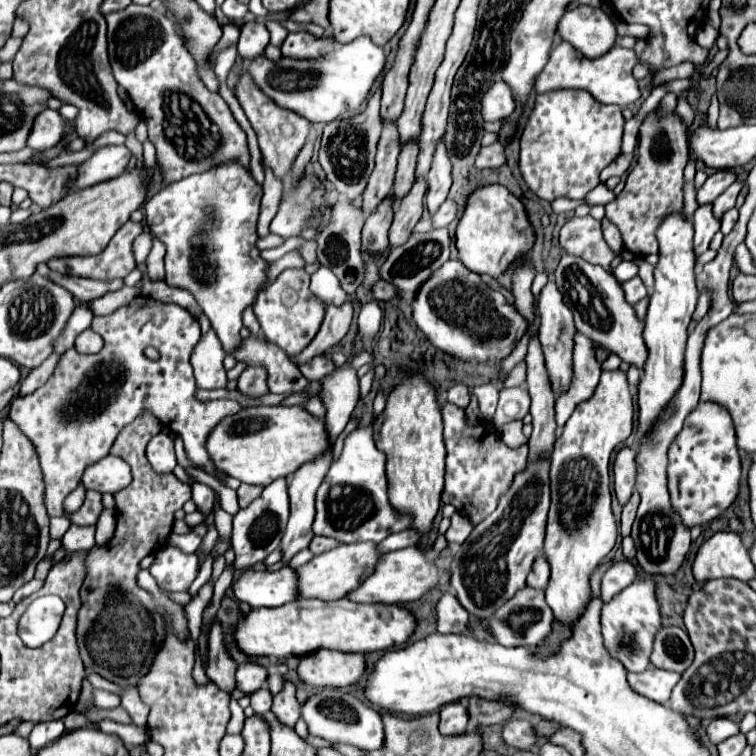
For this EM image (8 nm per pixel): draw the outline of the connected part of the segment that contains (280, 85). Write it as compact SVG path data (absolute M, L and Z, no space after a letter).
M361 36L317 60L295 60L283 56L279 62L271 62L261 56L249 62L247 70L259 84L259 88L279 106L297 112L313 124L327 124L355 116L361 110L361 104L367 102L375 80L383 74L385 64L385 50L373 44L369 36Z

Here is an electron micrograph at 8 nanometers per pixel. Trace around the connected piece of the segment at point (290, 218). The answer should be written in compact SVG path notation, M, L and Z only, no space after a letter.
M305 174L299 186L285 188L279 212L271 222L273 234L279 234L283 238L299 236L301 228L305 228L307 218L311 216L311 208L323 202L323 196L325 196L323 182L319 182L319 188L315 190L313 184L309 184L307 180L317 180L317 178L315 174Z

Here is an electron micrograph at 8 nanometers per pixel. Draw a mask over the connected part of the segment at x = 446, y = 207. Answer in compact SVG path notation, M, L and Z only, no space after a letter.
M445 200L445 204L443 204L443 206L437 210L437 214L433 216L433 224L435 224L437 228L449 226L449 224L457 218L457 212L459 212L457 202L455 202L455 200Z

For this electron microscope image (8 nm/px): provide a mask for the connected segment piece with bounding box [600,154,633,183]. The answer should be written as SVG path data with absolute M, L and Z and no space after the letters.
M622 154L614 160L609 166L604 168L600 174L601 183L605 183L611 177L621 177L626 173L632 163L633 154Z

